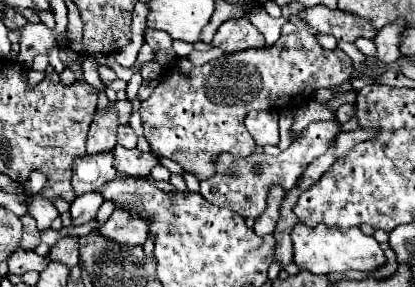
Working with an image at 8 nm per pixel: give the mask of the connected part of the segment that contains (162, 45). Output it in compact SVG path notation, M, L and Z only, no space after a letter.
M147 28L145 30L145 42L155 48L155 50L169 50L171 44L173 44L173 38L161 30L151 30Z

